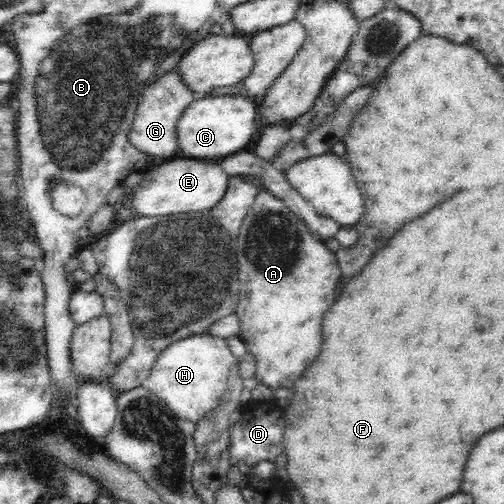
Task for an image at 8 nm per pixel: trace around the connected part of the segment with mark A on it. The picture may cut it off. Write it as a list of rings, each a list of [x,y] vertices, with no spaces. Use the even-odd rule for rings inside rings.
[[[261,190],[251,204],[248,214],[242,221],[238,238],[238,246],[236,246],[236,256],[238,258],[238,280],[240,287],[240,298],[235,308],[235,315],[240,320],[238,336],[245,343],[245,350],[252,354],[255,358],[255,378],[259,383],[265,384],[272,389],[287,388],[292,390],[294,382],[298,380],[307,369],[307,366],[314,362],[314,359],[320,354],[320,346],[322,346],[322,318],[326,314],[326,310],[332,306],[332,302],[336,300],[336,285],[341,278],[342,271],[338,265],[337,255],[332,253],[325,245],[322,239],[318,239],[310,233],[308,225],[298,215],[291,211],[282,199],[274,196],[268,191]]]

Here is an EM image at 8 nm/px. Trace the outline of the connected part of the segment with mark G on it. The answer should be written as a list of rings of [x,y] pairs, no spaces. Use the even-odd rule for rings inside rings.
[[[177,70],[168,72],[143,90],[134,122],[128,132],[128,141],[136,149],[156,158],[168,158],[178,151],[176,126],[184,110],[193,102],[194,93],[182,81]]]

